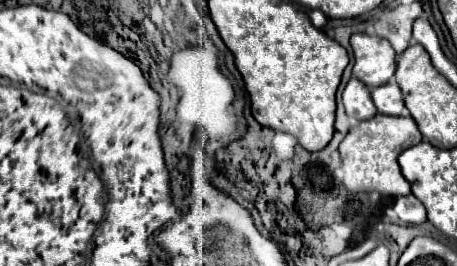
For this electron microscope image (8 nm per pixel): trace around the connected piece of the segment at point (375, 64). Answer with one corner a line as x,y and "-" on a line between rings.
356,33
350,37
350,45
354,49
354,77
366,83
368,87
380,87
394,77
396,61
394,49
386,39
378,39
376,35

